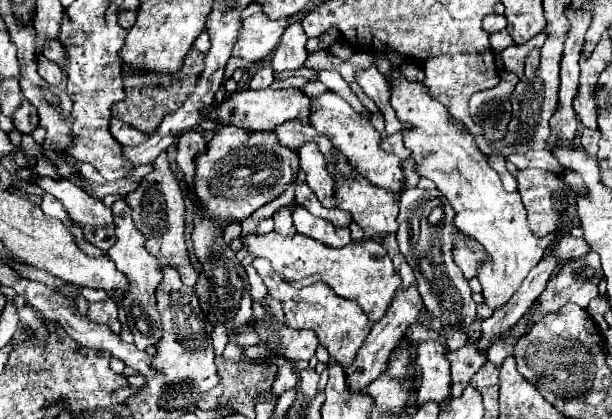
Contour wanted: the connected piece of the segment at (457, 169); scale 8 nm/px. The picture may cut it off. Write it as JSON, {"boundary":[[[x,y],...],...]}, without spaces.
{"boundary":[[[395,70],[389,80],[393,82],[391,104],[397,112],[397,118],[413,124],[413,130],[403,132],[403,142],[413,152],[417,170],[421,176],[431,178],[439,192],[445,194],[457,212],[455,226],[471,240],[481,244],[491,256],[491,260],[481,266],[477,278],[483,286],[485,304],[497,310],[509,302],[529,270],[543,258],[545,248],[553,242],[553,234],[535,236],[529,230],[521,196],[517,192],[507,194],[503,190],[499,174],[487,164],[487,158],[477,148],[473,136],[449,122],[449,110],[437,102],[421,82],[405,80],[399,70]]]}

